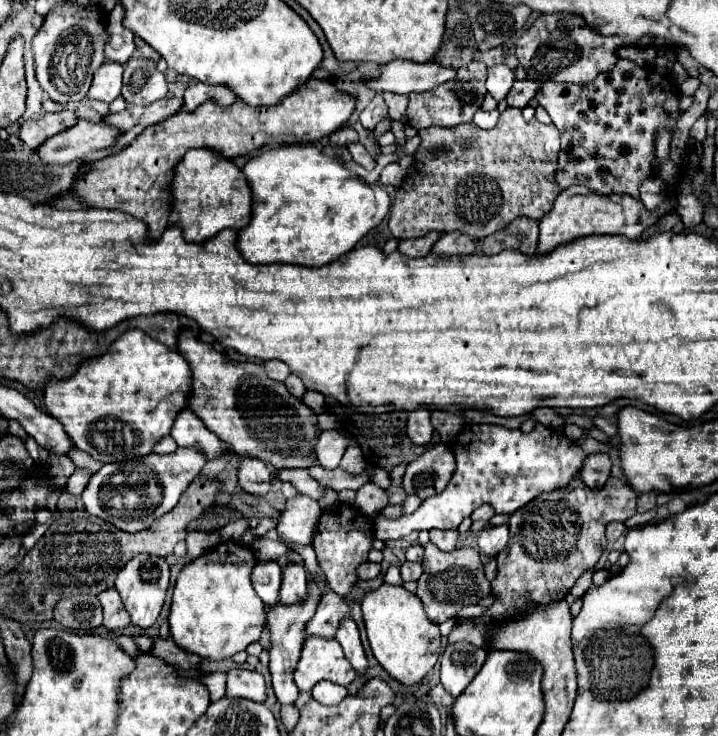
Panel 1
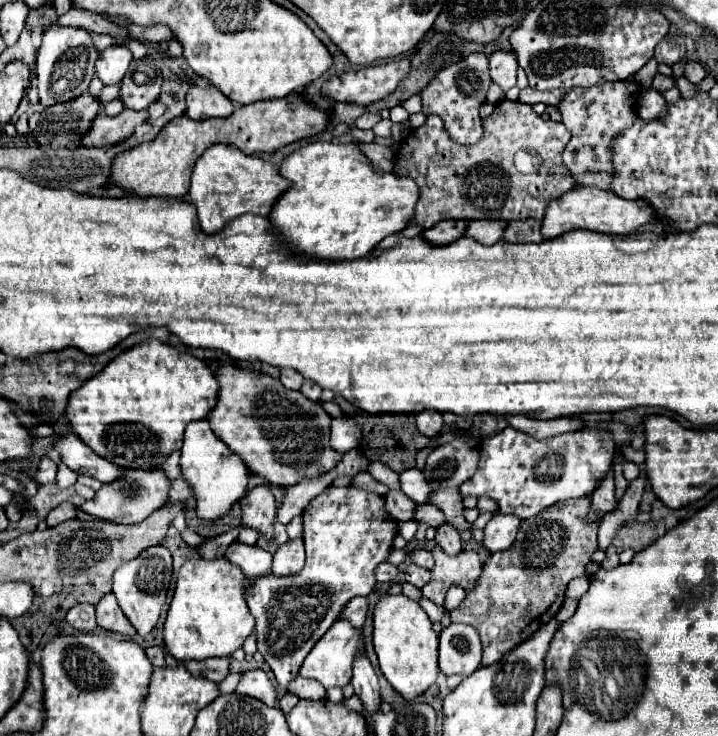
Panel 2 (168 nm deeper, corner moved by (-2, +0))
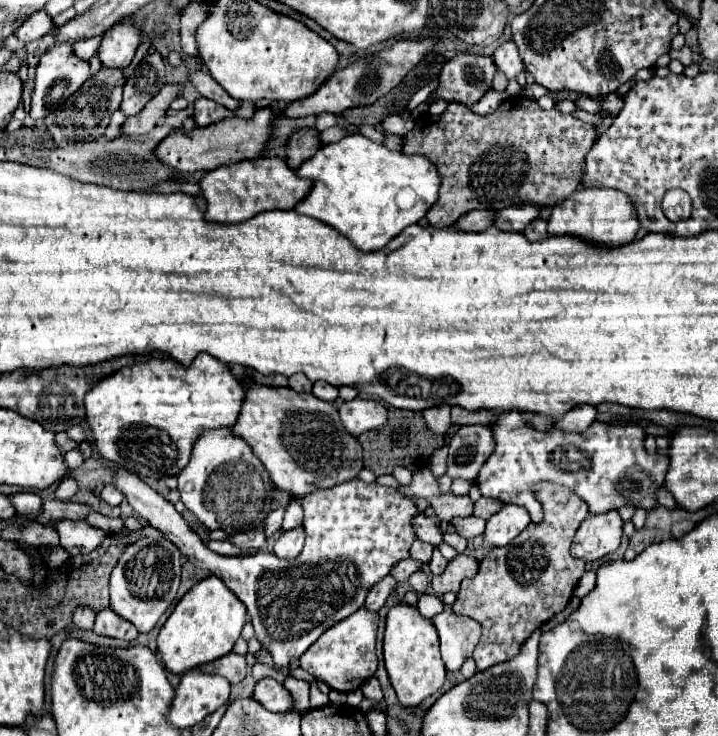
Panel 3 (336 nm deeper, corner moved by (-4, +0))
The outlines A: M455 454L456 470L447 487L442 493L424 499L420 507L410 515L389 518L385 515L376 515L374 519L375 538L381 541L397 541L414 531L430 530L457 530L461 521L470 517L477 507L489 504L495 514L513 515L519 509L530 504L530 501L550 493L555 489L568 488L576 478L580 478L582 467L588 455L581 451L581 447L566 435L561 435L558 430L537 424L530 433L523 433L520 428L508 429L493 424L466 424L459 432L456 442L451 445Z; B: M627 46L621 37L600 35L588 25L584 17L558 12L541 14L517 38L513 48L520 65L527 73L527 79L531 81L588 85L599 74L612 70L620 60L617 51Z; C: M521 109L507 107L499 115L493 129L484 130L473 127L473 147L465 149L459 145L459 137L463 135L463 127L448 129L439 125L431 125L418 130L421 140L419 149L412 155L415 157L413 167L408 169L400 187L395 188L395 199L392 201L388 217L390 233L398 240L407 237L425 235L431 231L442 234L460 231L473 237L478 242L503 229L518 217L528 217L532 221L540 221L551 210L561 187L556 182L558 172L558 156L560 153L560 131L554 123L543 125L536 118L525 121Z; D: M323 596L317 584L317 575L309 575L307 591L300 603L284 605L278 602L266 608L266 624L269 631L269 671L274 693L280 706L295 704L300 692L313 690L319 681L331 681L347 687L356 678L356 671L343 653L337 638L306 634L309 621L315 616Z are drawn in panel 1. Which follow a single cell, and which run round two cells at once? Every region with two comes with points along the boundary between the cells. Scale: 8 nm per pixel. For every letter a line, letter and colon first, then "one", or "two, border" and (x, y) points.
A: one
B: one
C: one
D: two, border (307, 635), (293, 672), (294, 684), (300, 691)

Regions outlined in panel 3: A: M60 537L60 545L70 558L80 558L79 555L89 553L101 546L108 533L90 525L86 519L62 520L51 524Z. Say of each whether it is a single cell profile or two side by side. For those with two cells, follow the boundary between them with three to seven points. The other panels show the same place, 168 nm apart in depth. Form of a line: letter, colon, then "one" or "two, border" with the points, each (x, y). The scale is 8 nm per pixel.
A: one

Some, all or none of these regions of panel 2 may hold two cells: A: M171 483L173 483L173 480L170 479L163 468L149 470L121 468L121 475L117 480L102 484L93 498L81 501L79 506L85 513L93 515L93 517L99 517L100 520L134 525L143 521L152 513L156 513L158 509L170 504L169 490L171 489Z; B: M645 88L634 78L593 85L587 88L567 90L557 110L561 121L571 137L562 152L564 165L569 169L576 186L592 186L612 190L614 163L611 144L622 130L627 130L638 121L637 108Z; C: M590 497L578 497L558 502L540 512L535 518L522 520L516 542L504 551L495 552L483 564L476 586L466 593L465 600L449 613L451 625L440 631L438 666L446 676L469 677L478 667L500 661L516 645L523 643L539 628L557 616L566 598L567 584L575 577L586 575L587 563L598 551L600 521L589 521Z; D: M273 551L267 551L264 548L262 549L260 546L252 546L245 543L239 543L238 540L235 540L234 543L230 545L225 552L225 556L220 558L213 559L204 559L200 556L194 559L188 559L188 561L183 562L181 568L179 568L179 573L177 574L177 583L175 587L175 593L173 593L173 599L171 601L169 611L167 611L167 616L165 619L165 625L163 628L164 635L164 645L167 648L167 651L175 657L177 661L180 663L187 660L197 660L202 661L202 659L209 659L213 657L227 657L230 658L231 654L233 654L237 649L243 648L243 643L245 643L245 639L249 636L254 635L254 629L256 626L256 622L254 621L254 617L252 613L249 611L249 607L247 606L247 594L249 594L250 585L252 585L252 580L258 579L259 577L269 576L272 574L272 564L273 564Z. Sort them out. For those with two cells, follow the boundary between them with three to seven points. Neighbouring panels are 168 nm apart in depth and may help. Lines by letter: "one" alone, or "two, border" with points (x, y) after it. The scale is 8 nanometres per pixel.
A: one
B: one
C: two, border (452, 623), (471, 624), (477, 630), (481, 645), (482, 665)
D: two, border (224, 557), (237, 564), (251, 580)

